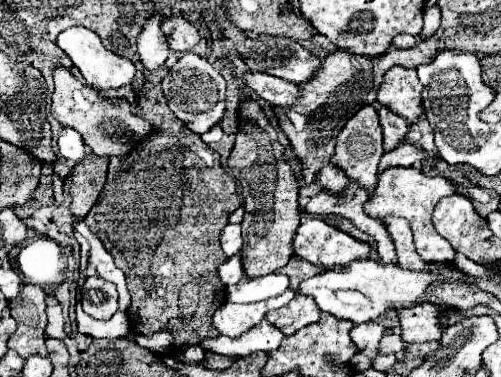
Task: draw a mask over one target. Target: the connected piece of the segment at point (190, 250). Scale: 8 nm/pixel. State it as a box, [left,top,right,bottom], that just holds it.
[84,56,242,346]

